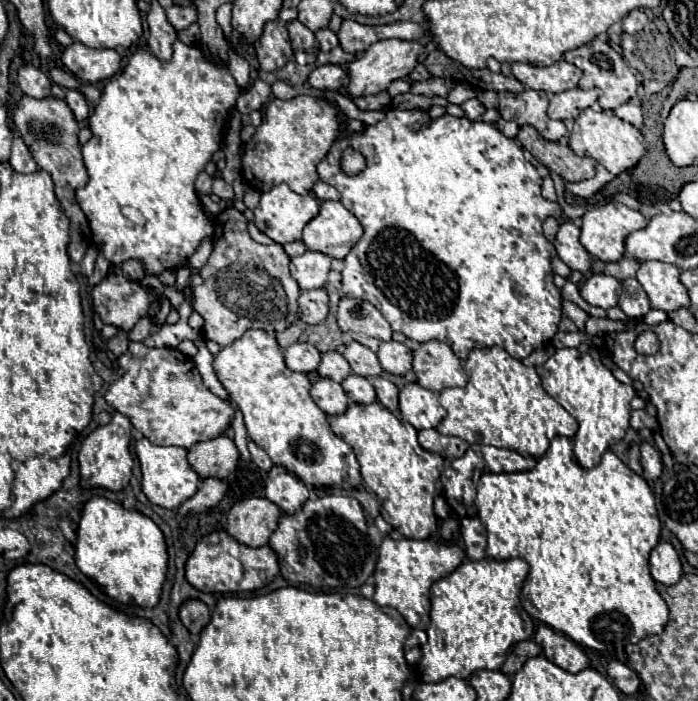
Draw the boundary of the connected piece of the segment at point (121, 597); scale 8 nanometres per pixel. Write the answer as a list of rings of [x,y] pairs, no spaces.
[[[106,497],[86,501],[76,529],[74,559],[78,569],[96,579],[118,603],[154,607],[160,599],[168,569],[166,543],[158,525],[140,511],[124,509]]]

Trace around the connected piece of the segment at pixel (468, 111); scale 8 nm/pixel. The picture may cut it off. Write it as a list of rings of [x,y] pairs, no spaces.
[[[470,99],[470,101],[462,103],[460,107],[464,109],[464,115],[466,115],[468,119],[472,119],[472,121],[478,121],[478,119],[482,117],[482,113],[486,111],[486,107],[484,107],[478,99]]]

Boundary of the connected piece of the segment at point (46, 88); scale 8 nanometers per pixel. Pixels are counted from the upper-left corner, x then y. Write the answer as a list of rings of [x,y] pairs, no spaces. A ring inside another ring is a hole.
[[[32,65],[20,67],[18,83],[20,83],[20,89],[30,97],[36,97],[36,99],[50,97],[50,87],[52,87],[50,77]]]

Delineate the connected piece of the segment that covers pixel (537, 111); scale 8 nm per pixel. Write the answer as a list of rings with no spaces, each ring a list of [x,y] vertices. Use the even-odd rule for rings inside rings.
[[[526,89],[522,93],[498,93],[500,115],[504,121],[516,121],[522,125],[532,125],[544,139],[560,141],[568,135],[568,129],[562,121],[554,121],[546,115],[548,95],[544,91]]]

